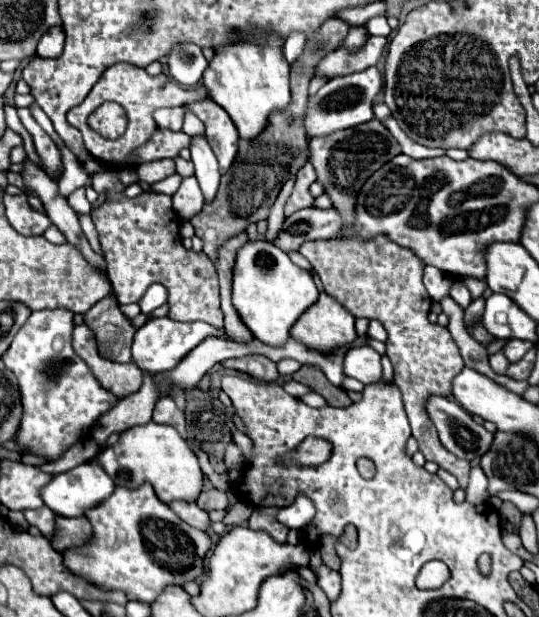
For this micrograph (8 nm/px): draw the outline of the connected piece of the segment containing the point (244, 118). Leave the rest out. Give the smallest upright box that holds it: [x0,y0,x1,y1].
[203,35,291,141]

